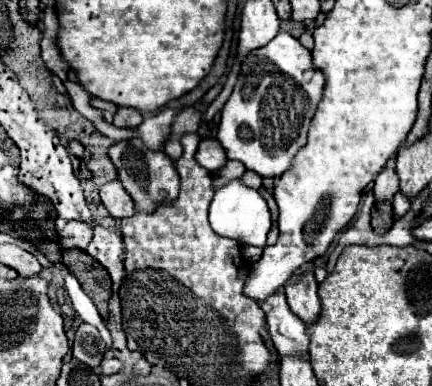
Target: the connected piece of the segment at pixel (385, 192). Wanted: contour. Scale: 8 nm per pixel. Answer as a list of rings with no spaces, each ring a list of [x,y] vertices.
[[[390,158],[386,168],[374,180],[374,196],[376,200],[390,202],[396,192],[398,192],[398,174],[394,172],[394,158]]]

